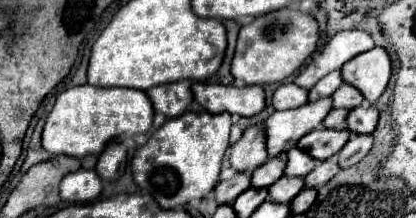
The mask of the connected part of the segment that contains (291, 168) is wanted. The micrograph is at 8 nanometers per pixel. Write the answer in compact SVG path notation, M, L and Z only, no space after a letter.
M294 146L294 148L288 150L288 164L286 164L284 174L286 176L306 176L308 172L314 170L316 164L318 162L312 156L308 156L308 152Z

